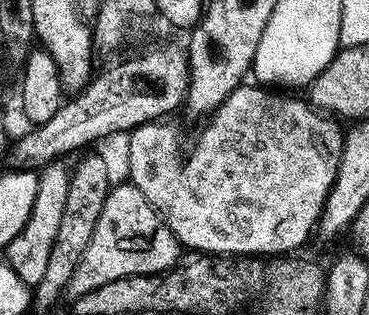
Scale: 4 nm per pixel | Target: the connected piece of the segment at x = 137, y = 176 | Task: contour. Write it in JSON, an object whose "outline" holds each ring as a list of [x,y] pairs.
{"outline":[[[243,83],[220,103],[220,107],[209,114],[206,126],[198,133],[198,142],[194,145],[190,157],[182,158],[182,141],[178,138],[178,129],[168,123],[153,123],[131,129],[128,133],[130,146],[126,149],[126,161],[130,164],[131,184],[134,184],[141,194],[148,199],[149,203],[159,216],[165,221],[172,235],[178,240],[183,250],[194,250],[200,253],[213,255],[258,255],[254,253],[272,253],[271,255],[290,255],[300,248],[310,233],[315,232],[318,220],[322,217],[322,208],[326,197],[338,174],[338,161],[342,157],[342,143],[344,140],[343,130],[337,129],[329,116],[323,115],[319,110],[308,104],[305,100],[297,101],[294,97],[281,97],[281,92],[271,91],[269,88],[259,87],[254,83]]]}

